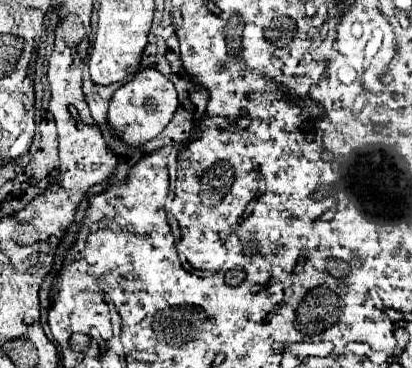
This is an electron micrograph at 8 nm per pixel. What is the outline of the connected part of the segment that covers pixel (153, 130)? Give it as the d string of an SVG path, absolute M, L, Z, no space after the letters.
M142 69L132 77L132 81L116 89L108 107L106 123L110 131L116 137L120 137L128 147L140 149L144 143L154 139L170 123L176 107L178 107L178 97L174 85L156 69Z

